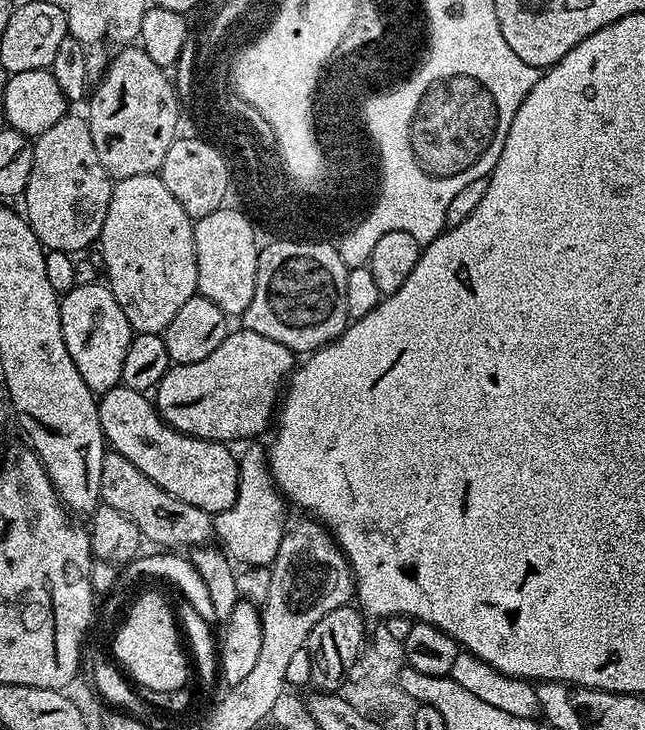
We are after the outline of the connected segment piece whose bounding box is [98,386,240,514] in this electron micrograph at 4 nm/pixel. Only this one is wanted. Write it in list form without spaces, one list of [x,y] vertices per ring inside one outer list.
[[[117,386],[99,397],[100,421],[104,431],[107,447],[116,451],[124,458],[130,458],[150,482],[154,482],[166,494],[186,502],[190,506],[198,506],[198,510],[206,510],[213,514],[222,510],[230,510],[234,506],[234,498],[238,494],[240,482],[240,466],[237,453],[231,452],[227,443],[218,440],[203,440],[197,436],[188,436],[184,432],[174,430],[160,417],[156,405],[145,393]]]

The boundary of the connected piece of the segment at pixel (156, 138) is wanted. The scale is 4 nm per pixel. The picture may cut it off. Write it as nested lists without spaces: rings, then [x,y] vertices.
[[[139,46],[121,47],[108,61],[104,75],[91,89],[87,104],[86,119],[90,126],[90,138],[94,138],[94,150],[98,150],[98,162],[102,162],[113,181],[159,173],[166,150],[170,150],[178,138],[176,127],[180,124],[180,116],[182,118],[182,105],[173,77],[159,68],[148,52]]]

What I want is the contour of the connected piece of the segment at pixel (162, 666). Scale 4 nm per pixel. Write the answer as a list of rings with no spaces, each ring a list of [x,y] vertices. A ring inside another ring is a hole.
[[[144,592],[126,612],[127,608],[123,613],[124,621],[116,632],[116,641],[112,644],[111,655],[115,663],[141,689],[170,691],[187,685],[190,660],[182,643],[182,632],[173,605],[168,605],[156,592]]]

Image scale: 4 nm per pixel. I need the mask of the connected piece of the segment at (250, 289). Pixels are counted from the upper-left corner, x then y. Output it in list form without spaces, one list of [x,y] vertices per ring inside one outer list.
[[[236,206],[219,208],[206,218],[195,221],[194,246],[198,258],[198,282],[196,287],[199,295],[210,298],[216,306],[229,314],[242,314],[246,306],[250,306],[250,298],[254,298],[254,286],[258,274],[258,258],[260,257],[261,245],[256,244],[256,228],[248,221],[244,212],[239,212]]]

